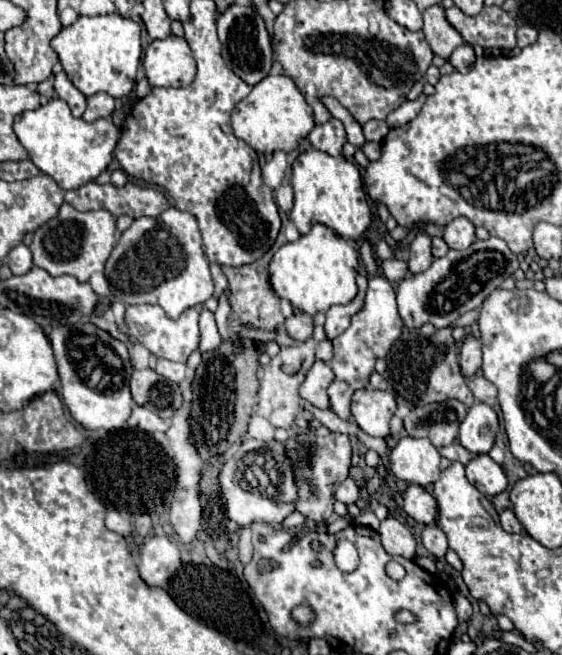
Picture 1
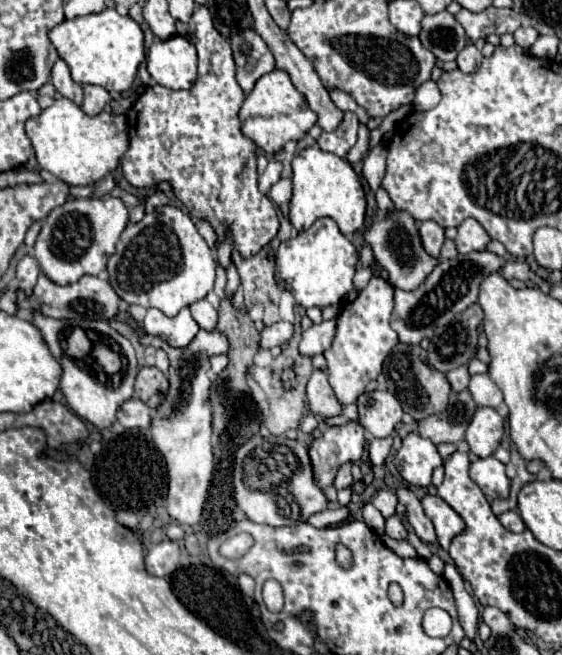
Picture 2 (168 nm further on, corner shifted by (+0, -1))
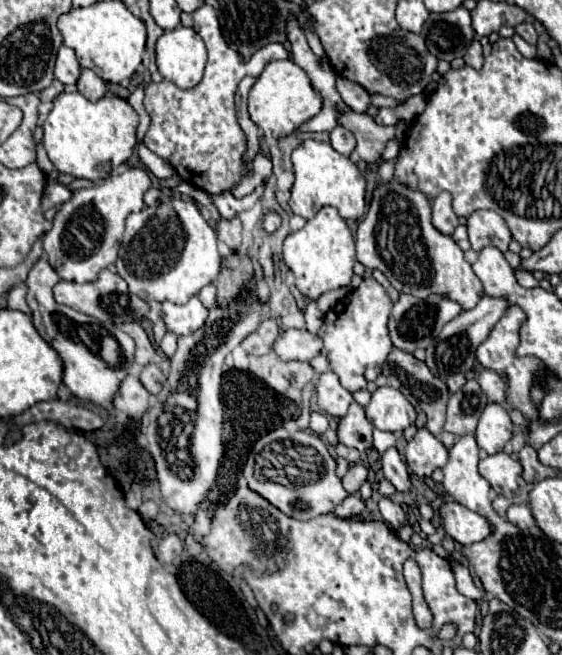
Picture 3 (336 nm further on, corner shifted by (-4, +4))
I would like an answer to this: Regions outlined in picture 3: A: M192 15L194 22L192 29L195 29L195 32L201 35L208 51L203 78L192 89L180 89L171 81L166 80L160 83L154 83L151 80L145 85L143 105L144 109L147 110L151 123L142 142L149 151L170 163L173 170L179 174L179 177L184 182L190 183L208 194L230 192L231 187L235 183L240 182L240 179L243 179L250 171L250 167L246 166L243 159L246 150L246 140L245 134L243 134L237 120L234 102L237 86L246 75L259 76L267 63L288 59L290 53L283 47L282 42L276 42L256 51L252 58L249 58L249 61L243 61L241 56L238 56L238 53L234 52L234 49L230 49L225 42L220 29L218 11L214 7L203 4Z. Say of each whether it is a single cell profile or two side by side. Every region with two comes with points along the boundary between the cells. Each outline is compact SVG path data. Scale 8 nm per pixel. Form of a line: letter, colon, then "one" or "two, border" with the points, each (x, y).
A: one

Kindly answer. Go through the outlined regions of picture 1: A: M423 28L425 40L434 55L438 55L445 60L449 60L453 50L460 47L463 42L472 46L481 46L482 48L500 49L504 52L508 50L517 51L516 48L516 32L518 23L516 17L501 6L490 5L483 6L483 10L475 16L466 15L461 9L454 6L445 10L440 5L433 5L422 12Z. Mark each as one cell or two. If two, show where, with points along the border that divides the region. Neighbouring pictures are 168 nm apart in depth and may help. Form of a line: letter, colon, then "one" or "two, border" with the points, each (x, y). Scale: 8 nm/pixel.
A: two, border (446, 10), (446, 20), (462, 36), (464, 41)

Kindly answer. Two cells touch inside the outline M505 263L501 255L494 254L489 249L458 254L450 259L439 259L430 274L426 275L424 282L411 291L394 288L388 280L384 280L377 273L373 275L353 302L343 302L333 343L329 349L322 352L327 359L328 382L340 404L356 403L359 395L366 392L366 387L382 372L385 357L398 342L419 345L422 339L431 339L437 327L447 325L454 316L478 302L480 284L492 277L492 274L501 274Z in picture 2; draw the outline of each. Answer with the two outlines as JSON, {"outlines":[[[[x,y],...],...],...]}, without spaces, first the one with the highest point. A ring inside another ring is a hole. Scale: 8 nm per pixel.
{"outlines":[[[[489,249],[458,254],[455,258],[439,259],[430,274],[426,275],[424,282],[415,290],[405,291],[401,288],[394,288],[394,309],[390,325],[397,332],[398,340],[405,344],[419,345],[422,339],[431,339],[437,327],[447,325],[454,316],[478,302],[480,284],[485,279],[492,277],[492,274],[501,274],[505,263],[506,261],[501,258],[501,255],[494,254]]],[[[377,273],[353,302],[343,302],[333,343],[322,352],[327,359],[328,382],[341,405],[356,403],[359,395],[382,372],[385,357],[400,342],[390,325],[393,309],[394,286]]]]}

